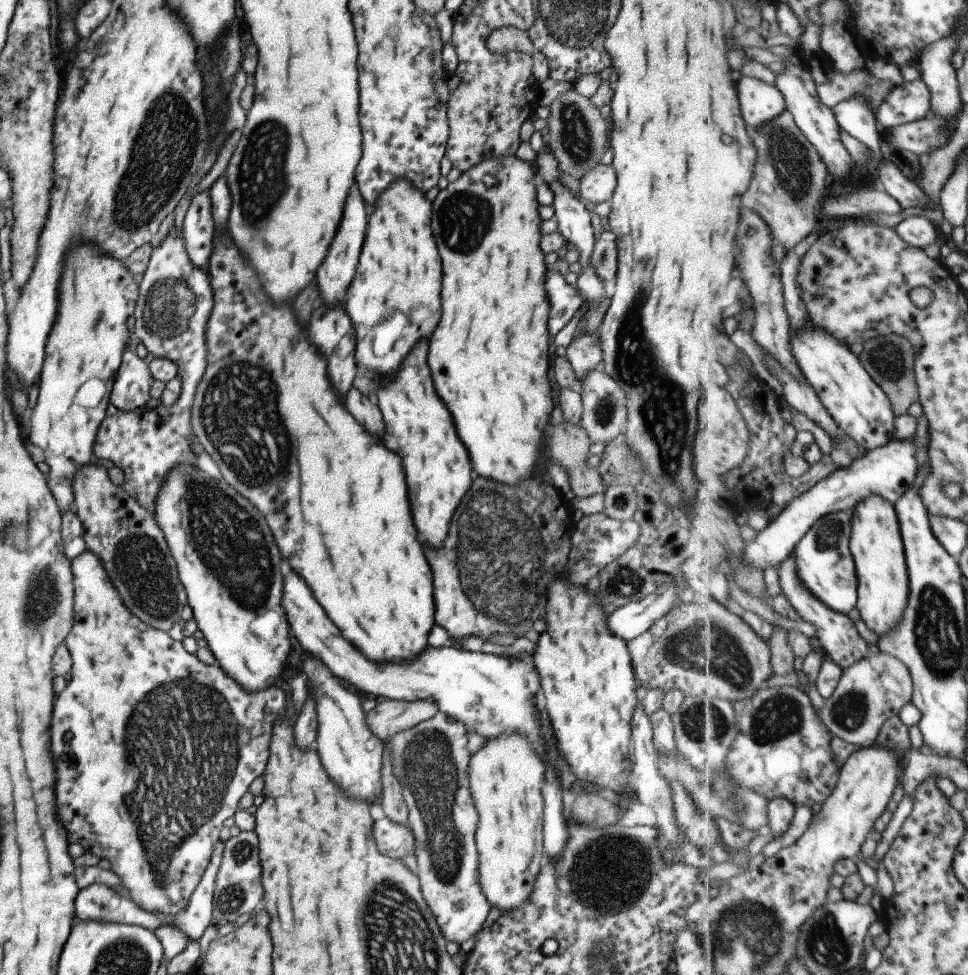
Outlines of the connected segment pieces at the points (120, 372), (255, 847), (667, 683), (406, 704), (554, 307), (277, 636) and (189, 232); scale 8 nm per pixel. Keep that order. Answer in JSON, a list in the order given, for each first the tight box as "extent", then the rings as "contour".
[{"extent":[110,339,155,412],"contour":[[[130,339],[117,370],[110,400],[119,411],[134,412],[146,408],[155,379],[149,369],[148,357],[129,349]]]},{"extent":[213,831,262,925],"contour":[[[240,831],[225,842],[225,852],[217,872],[214,887],[213,920],[217,925],[236,922],[238,916],[253,912],[260,907],[262,884],[260,884],[259,838],[256,831]]]},{"extent":[627,597,776,703],"contour":[[[689,597],[688,602],[681,601],[644,634],[627,641],[627,645],[632,657],[636,681],[645,692],[649,688],[658,687],[665,690],[665,694],[672,689],[682,689],[686,697],[694,696],[696,684],[700,682],[700,692],[706,692],[706,694],[714,692],[721,699],[736,703],[756,696],[764,688],[765,682],[776,674],[771,642],[760,636],[760,633],[738,610],[718,600],[701,601]]]},{"extent":[366,699,438,742],"contour":[[[387,699],[367,713],[366,722],[369,729],[382,742],[386,742],[400,731],[430,720],[438,711],[434,699],[414,702]]]},{"extent":[546,266,585,336],"contour":[[[555,266],[548,268],[546,292],[550,298],[548,330],[550,330],[550,336],[556,336],[570,322],[574,314],[584,306],[585,298],[574,285],[566,282]]]},{"extent":[153,463,292,691],"contour":[[[180,463],[171,468],[166,473],[161,486],[162,490],[157,494],[153,508],[155,519],[158,526],[163,530],[168,548],[174,557],[180,582],[184,585],[188,595],[187,604],[191,606],[193,618],[207,640],[208,650],[217,658],[217,664],[224,669],[224,672],[232,677],[245,691],[259,691],[267,686],[278,684],[276,680],[282,676],[282,672],[286,667],[285,660],[290,650],[290,633],[292,632],[281,603],[284,579],[280,574],[280,552],[276,548],[276,542],[272,538],[272,532],[270,532],[264,516],[260,516],[258,510],[246,498],[242,498],[236,490],[232,490],[226,482],[218,482],[215,478],[209,477],[205,470],[203,471],[194,463]]]},{"extent":[181,191,215,270],"contour":[[[203,191],[193,196],[181,229],[190,260],[196,266],[207,270],[215,235],[209,191]]]}]

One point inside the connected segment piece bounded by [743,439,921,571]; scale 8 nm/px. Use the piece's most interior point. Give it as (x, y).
(890, 471)

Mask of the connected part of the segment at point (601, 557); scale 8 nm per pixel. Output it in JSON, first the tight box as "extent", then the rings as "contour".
{"extent":[568,513,642,585],"contour":[[[606,513],[584,515],[572,524],[571,549],[568,560],[568,580],[575,585],[587,584],[590,578],[600,574],[600,571],[624,554],[642,532],[637,520],[619,521],[609,517]]]}

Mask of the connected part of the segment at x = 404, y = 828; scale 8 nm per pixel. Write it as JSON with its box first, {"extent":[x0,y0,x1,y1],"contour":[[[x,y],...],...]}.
{"extent":[374,817,415,860],"contour":[[[388,817],[375,820],[374,840],[378,850],[393,859],[402,860],[408,854],[415,855],[415,838],[408,823],[400,824]]]}

